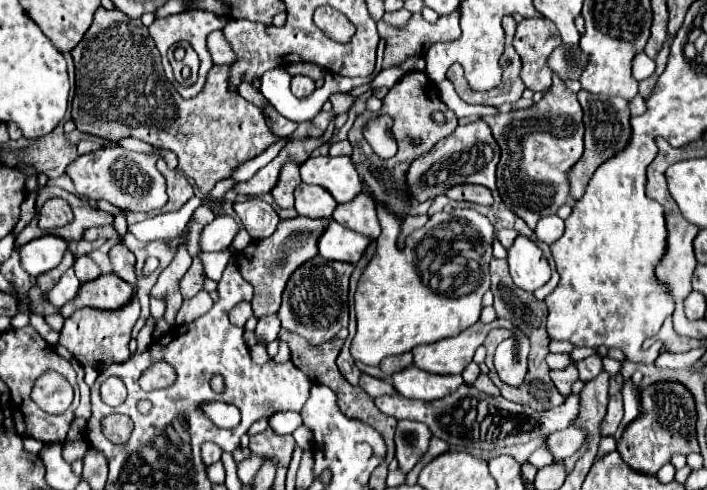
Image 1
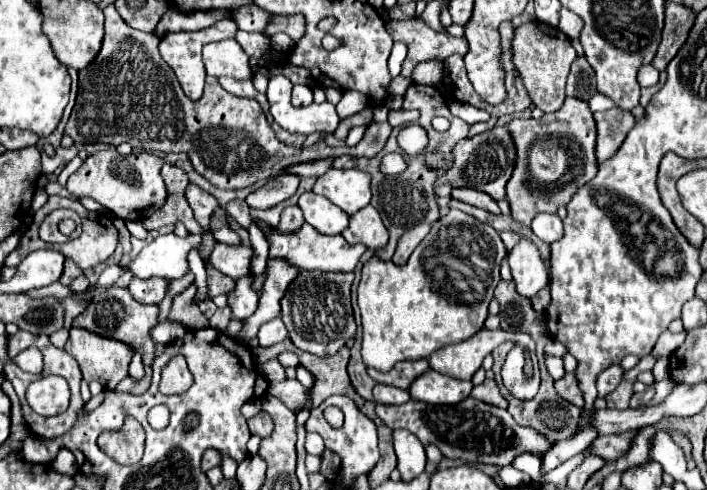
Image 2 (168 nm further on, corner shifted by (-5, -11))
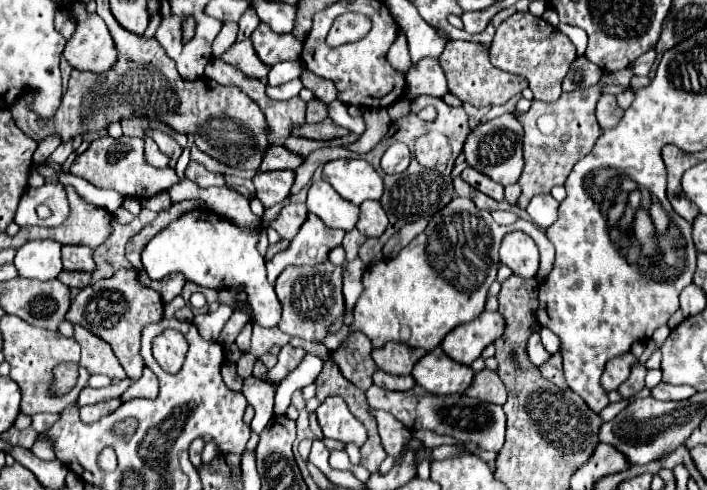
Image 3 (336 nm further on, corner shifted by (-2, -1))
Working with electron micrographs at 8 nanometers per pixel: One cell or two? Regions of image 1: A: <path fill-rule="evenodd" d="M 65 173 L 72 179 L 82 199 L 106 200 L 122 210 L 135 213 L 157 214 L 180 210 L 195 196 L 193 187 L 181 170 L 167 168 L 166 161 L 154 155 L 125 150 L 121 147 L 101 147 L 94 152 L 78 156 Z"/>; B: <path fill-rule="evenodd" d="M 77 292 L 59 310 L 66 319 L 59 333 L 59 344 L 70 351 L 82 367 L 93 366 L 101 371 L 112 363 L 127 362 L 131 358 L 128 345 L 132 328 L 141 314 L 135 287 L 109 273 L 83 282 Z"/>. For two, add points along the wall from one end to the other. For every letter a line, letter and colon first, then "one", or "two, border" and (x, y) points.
A: two, border (159, 159), (155, 166), (164, 179), (168, 197), (162, 211)
B: two, border (134, 295), (128, 302), (113, 310), (84, 306), (76, 309), (67, 319)

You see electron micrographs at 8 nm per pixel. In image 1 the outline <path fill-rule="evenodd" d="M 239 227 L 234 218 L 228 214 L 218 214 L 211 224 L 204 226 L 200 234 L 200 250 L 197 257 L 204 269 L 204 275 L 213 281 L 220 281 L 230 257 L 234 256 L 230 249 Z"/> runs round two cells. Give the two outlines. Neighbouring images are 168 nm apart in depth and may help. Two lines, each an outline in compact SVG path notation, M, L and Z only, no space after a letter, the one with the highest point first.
M218 214L211 224L204 226L200 234L200 250L204 252L219 252L230 247L239 227L234 218L228 214Z
M227 247L224 251L219 252L204 252L199 251L197 257L204 269L204 275L213 281L220 281L225 267L228 267L230 257L233 257L233 250Z

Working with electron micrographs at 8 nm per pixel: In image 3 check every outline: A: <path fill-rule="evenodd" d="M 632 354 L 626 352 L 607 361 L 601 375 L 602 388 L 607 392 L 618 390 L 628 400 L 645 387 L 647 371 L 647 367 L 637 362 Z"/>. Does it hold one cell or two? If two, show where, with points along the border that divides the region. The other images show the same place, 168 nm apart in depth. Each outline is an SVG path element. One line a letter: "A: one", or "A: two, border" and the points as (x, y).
A: two, border (636, 362), (631, 365), (629, 374), (617, 389)

